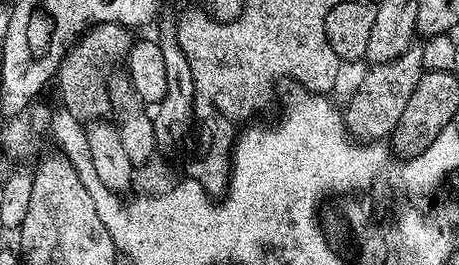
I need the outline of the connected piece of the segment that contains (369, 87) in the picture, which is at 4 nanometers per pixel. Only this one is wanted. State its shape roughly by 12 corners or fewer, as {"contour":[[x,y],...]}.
{"contour":[[422,47],[369,67],[344,106],[350,137],[394,133],[422,75]]}

